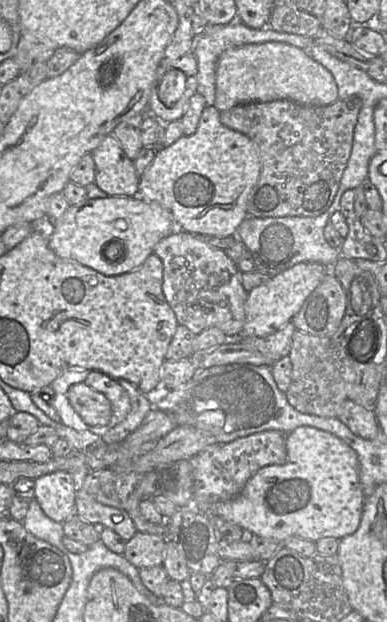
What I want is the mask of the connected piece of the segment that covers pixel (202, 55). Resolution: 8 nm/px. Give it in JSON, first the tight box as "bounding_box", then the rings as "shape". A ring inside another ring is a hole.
{"bounding_box":[192,21,314,106],"shape":[[[233,21],[229,24],[209,25],[203,32],[195,35],[195,43],[192,53],[195,55],[198,64],[197,93],[204,96],[207,105],[214,106],[216,97],[216,74],[218,57],[224,51],[231,48],[246,44],[257,44],[264,42],[284,42],[305,50],[307,53],[310,47],[314,45],[306,36],[303,35],[278,32],[269,28],[268,26],[260,29],[254,29],[246,26],[241,21]]]}

